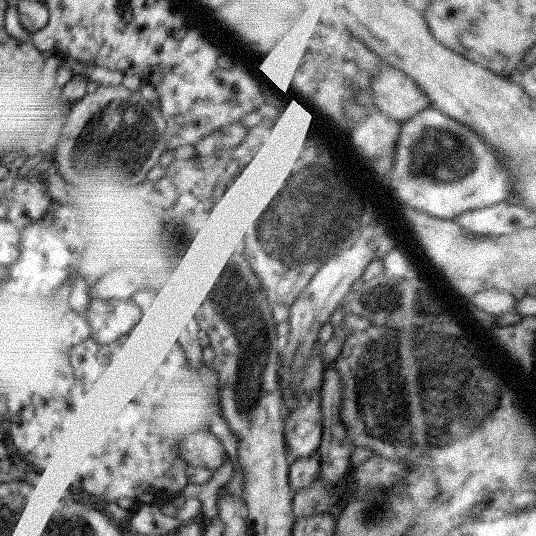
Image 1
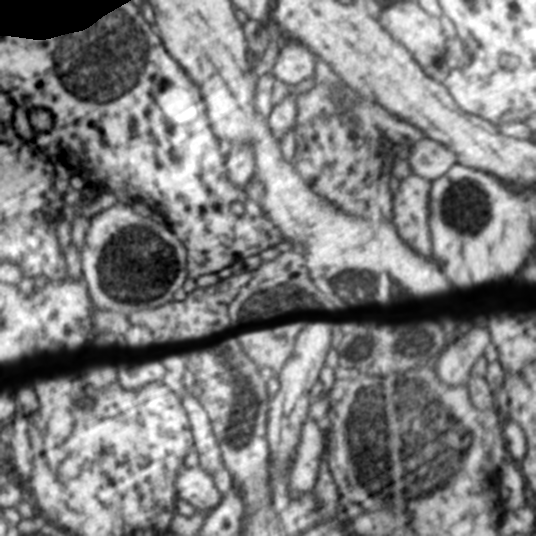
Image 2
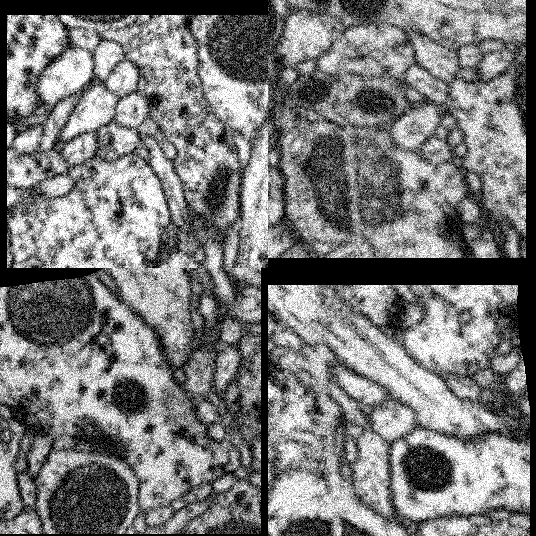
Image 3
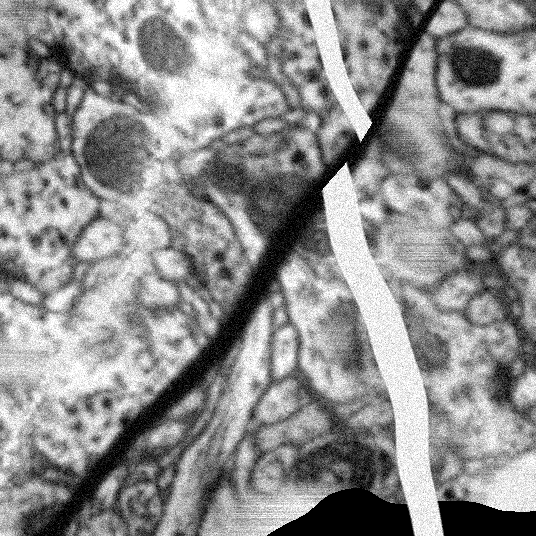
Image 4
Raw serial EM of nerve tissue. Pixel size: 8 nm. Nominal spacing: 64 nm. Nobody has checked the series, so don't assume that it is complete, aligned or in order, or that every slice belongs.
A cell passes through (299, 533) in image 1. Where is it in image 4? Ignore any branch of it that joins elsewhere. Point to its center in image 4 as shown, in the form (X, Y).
(270, 473)

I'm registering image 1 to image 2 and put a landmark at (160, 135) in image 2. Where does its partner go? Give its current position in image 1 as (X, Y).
(149, 7)

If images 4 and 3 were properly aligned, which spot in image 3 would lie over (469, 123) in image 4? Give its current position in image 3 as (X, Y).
(427, 527)

